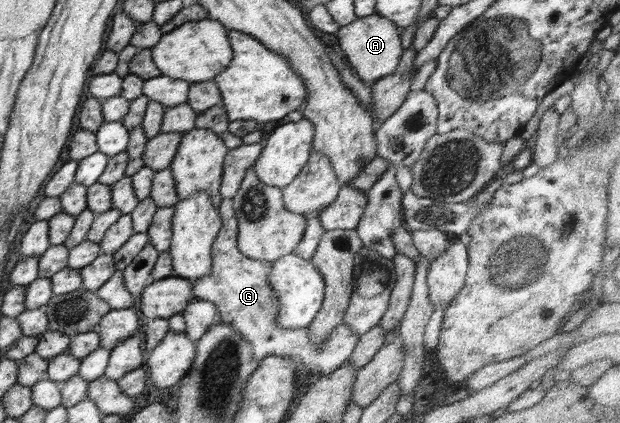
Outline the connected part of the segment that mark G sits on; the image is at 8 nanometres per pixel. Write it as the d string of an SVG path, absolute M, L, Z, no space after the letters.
M223 199L218 210L222 218L222 227L212 244L212 267L207 276L192 281L195 298L215 304L222 322L233 325L233 328L236 328L243 338L251 343L253 358L259 362L267 356L281 356L281 358L303 362L308 369L315 370L320 375L331 374L349 362L360 336L345 323L336 326L327 336L327 341L319 344L311 343L308 329L289 330L278 325L277 297L268 283L272 263L253 260L238 249L236 237L238 222L232 199Z

